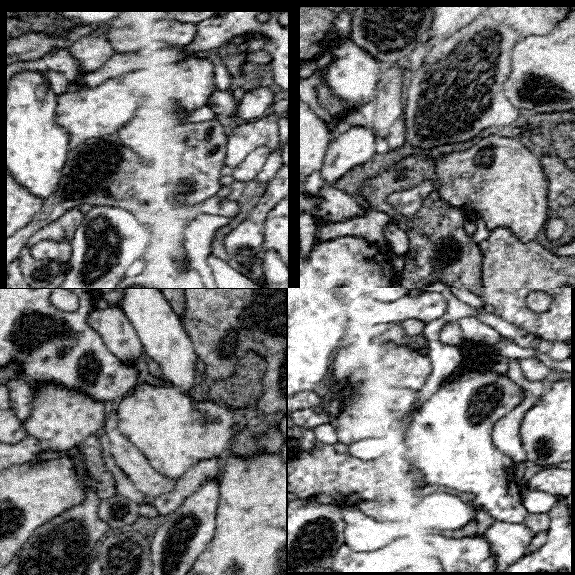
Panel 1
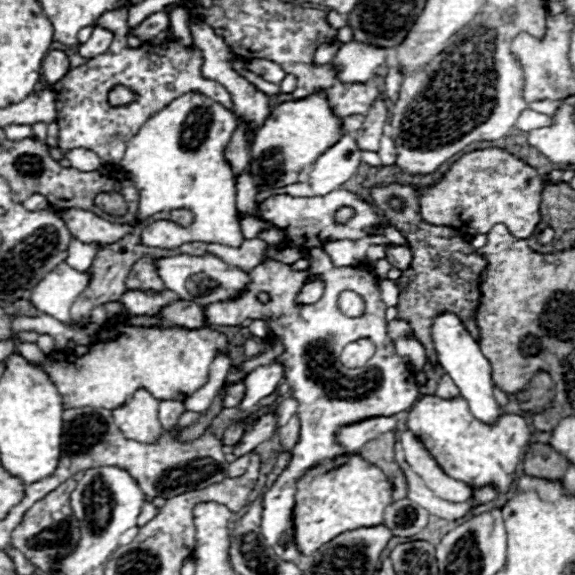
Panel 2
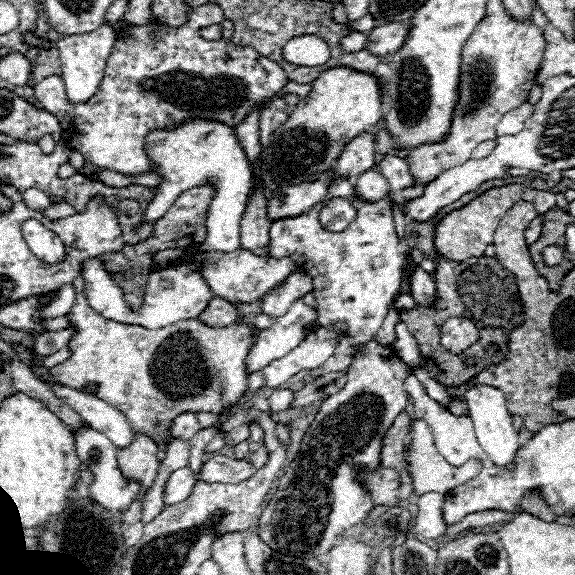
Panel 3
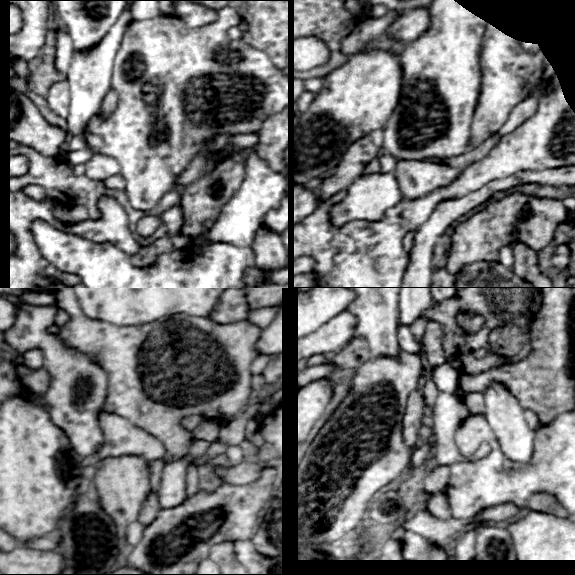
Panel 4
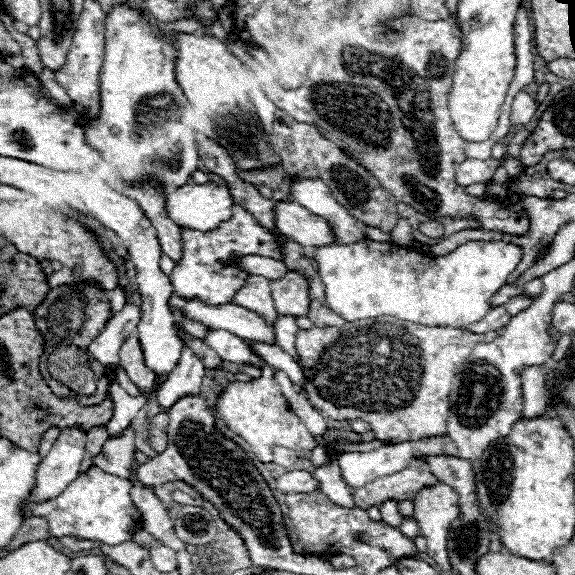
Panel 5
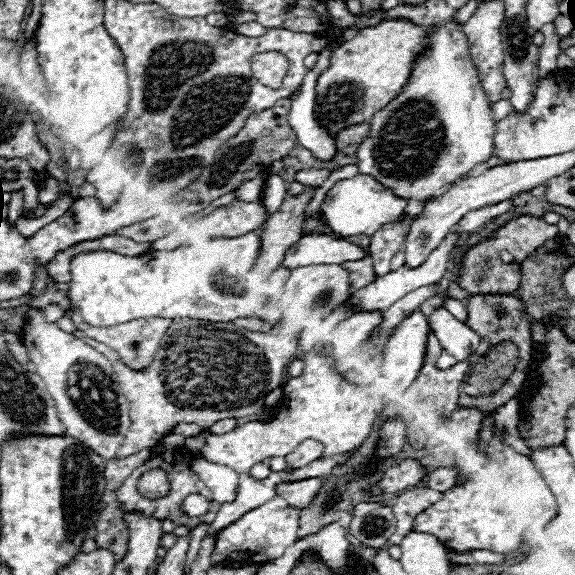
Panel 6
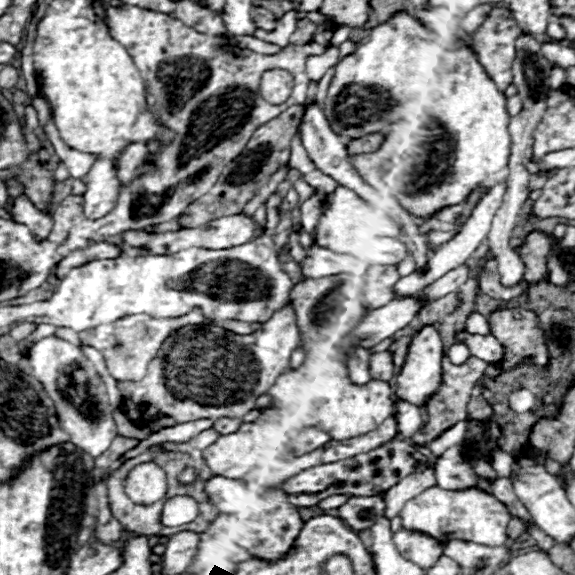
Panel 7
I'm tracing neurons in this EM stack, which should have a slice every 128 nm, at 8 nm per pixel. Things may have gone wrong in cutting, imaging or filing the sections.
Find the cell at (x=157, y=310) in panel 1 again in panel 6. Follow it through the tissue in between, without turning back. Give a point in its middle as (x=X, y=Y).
(x=513, y=477)

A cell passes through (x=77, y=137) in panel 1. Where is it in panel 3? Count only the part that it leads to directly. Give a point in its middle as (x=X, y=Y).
(x=152, y=375)

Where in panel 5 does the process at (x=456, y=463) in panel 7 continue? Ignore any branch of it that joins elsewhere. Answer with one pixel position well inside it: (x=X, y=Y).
(x=196, y=453)

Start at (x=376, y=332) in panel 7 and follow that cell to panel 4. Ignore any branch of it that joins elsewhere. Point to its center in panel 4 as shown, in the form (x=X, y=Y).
(x=331, y=338)

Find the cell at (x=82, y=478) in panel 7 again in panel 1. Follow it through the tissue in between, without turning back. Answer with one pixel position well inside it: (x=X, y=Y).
(x=34, y=149)

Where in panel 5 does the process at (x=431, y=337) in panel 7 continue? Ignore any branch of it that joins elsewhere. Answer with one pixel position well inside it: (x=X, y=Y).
(x=155, y=332)

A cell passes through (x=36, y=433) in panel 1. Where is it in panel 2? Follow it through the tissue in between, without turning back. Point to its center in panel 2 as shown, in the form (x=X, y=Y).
(x=353, y=437)

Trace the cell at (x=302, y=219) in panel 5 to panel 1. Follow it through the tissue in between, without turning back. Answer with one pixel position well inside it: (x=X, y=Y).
(x=355, y=147)

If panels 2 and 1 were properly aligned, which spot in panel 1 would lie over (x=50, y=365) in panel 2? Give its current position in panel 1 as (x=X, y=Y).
(x=58, y=96)

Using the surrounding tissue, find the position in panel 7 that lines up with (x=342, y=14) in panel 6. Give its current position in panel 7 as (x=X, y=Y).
(x=345, y=26)

